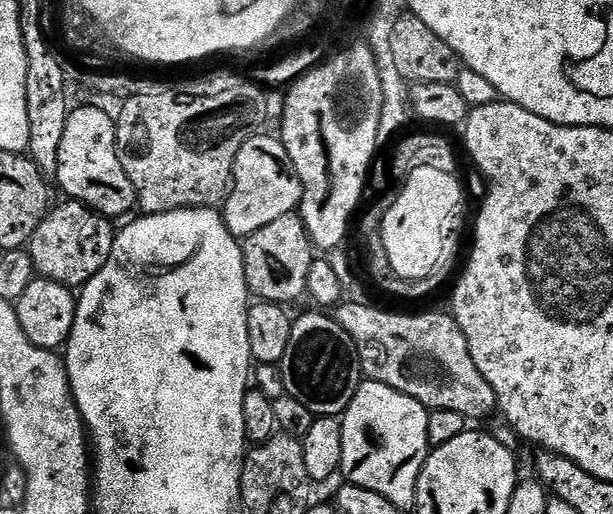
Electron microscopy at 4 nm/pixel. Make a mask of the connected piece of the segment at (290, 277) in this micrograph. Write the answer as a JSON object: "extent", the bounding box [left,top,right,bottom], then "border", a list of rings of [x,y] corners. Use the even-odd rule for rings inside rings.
{"extent":[242,212,315,305],"border":[[[291,212],[282,217],[277,217],[272,224],[265,225],[264,229],[259,229],[257,233],[247,236],[242,244],[242,249],[247,288],[252,296],[255,296],[262,302],[289,305],[291,301],[295,301],[300,296],[303,297],[306,294],[309,266],[315,258],[315,251],[307,236],[307,228],[300,214]]]}

